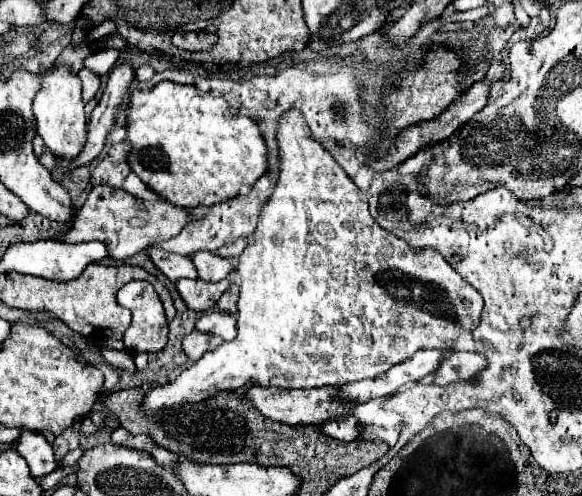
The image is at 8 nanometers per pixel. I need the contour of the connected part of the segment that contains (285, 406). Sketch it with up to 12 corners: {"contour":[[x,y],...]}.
{"contour":[[252,386],[246,398],[266,418],[322,424],[354,404],[330,404],[334,388]]}

